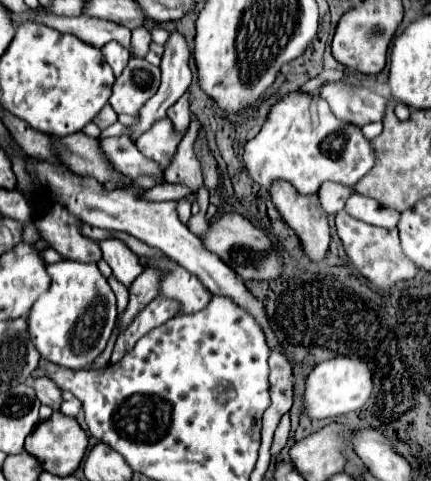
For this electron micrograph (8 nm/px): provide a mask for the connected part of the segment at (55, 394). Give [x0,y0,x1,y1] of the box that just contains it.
[33,379,61,411]

